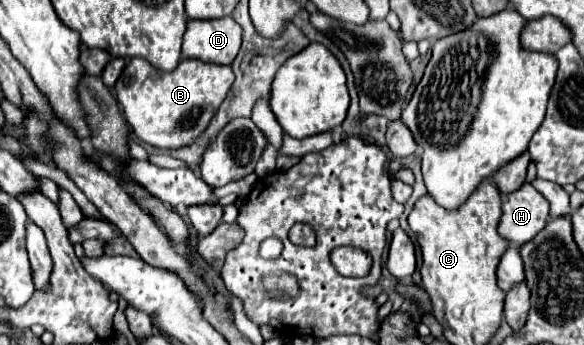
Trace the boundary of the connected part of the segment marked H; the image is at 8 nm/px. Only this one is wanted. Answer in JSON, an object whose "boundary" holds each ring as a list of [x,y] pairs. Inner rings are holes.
{"boundary":[[[523,184],[503,198],[499,234],[511,244],[523,246],[545,228],[547,216],[547,200],[531,184]]]}

